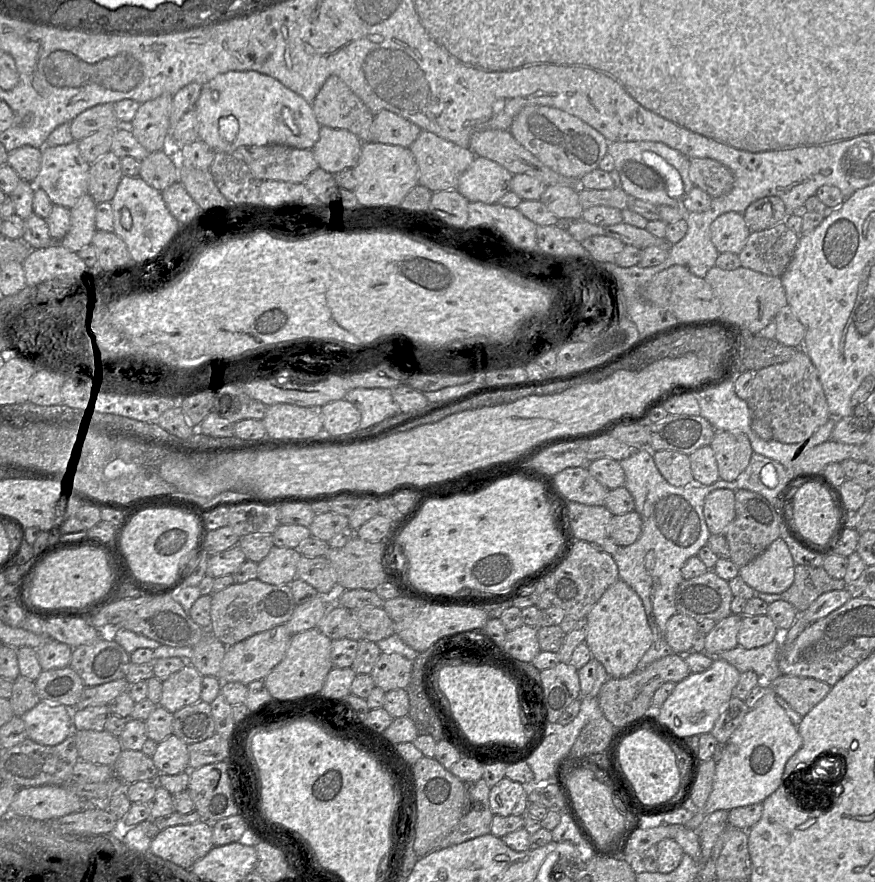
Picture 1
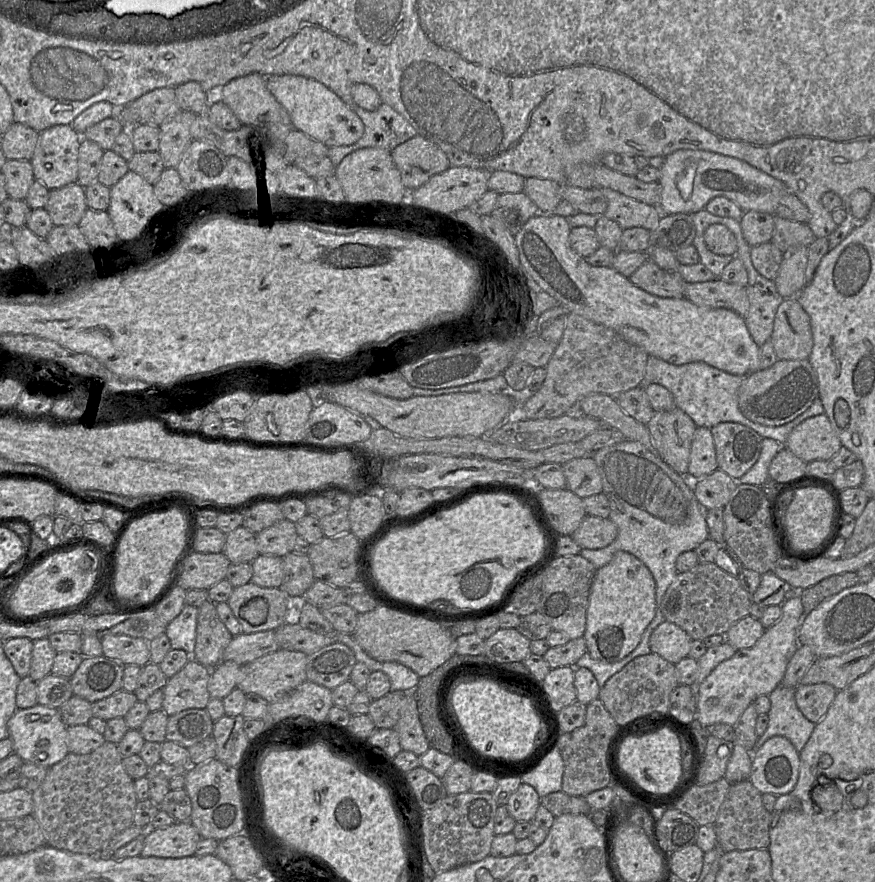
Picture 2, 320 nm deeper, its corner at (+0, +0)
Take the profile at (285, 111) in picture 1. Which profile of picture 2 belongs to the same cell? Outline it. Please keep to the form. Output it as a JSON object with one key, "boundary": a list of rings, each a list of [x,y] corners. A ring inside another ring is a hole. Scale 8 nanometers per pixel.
{"boundary":[[[297,75],[267,76],[267,87],[287,111],[292,126],[327,147],[352,145],[364,134],[364,124],[358,115],[316,80]]]}

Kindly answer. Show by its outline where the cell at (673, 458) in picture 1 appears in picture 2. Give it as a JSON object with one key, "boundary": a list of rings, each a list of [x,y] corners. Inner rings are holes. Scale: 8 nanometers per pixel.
{"boundary":[[[678,407],[654,412],[646,425],[655,446],[655,453],[671,469],[687,476],[694,421]]]}

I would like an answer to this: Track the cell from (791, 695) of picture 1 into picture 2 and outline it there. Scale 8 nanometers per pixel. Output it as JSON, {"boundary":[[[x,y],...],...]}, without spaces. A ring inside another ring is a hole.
{"boundary":[[[828,683],[799,684],[795,700],[799,710],[812,723],[818,723],[827,713],[838,690]]]}

